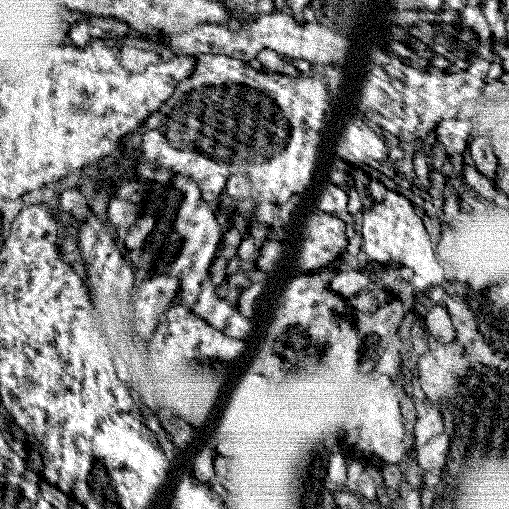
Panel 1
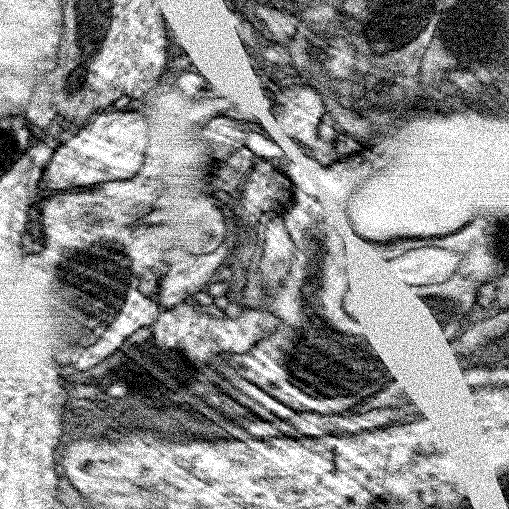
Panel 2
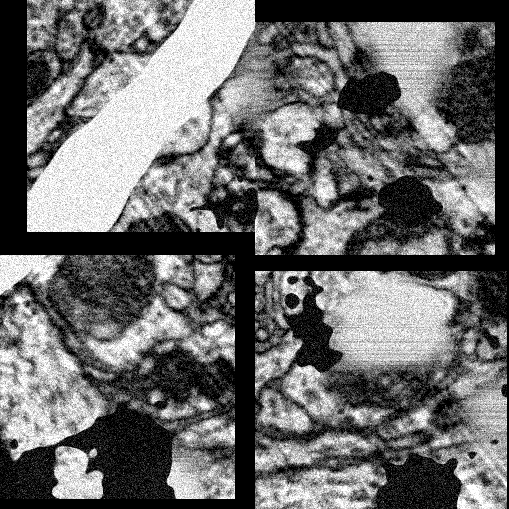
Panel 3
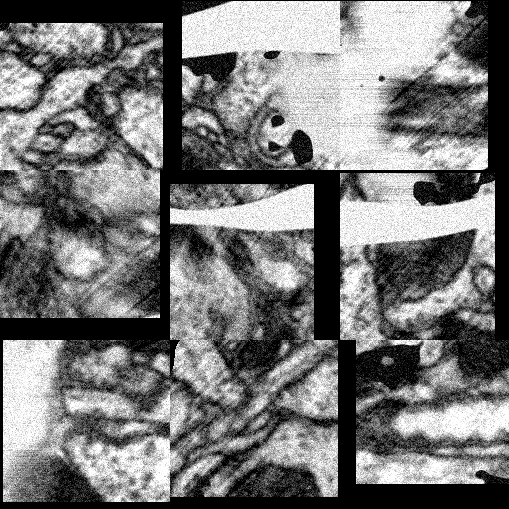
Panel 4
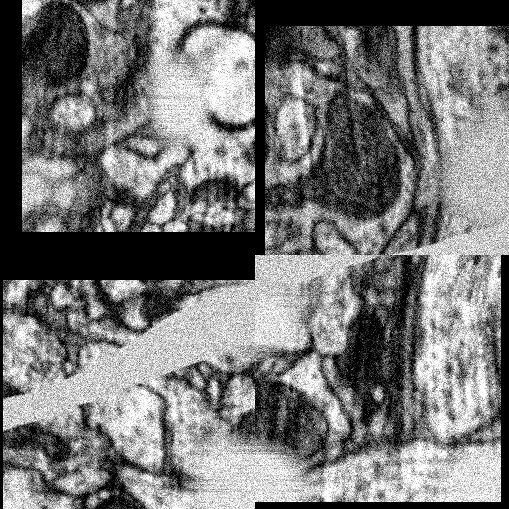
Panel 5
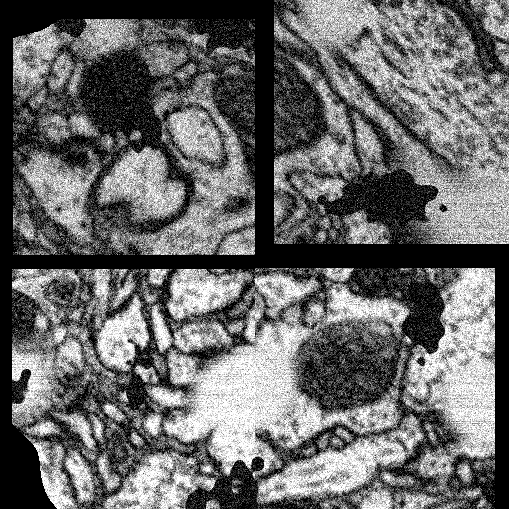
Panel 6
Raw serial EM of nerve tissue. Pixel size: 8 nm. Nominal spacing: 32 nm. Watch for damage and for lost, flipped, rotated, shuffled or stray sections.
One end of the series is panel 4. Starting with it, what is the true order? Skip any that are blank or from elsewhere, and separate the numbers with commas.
4, 1, 3, 6, 2, 5

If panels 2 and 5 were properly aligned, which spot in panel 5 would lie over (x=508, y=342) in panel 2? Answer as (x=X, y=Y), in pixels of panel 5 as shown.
(x=374, y=43)

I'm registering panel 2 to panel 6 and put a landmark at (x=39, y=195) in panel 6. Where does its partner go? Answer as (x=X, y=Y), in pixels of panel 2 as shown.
(x=494, y=124)

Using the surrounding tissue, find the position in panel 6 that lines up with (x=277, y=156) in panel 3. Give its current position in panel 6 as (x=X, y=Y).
(x=140, y=335)

